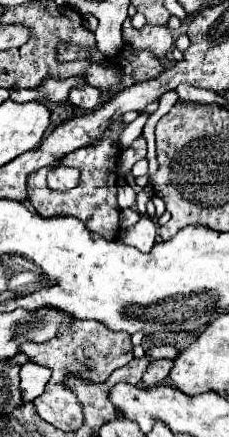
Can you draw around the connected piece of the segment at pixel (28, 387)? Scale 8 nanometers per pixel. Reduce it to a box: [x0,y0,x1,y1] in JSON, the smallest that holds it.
[20,363,50,401]

